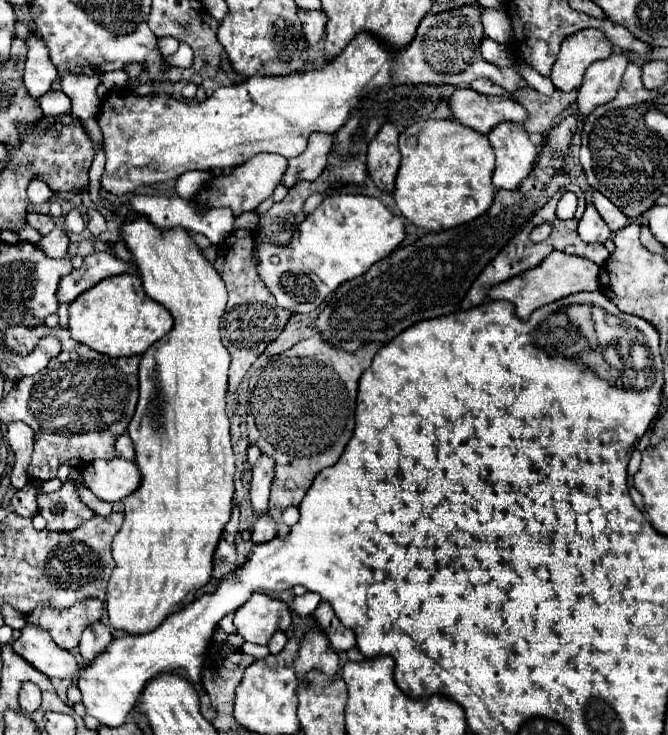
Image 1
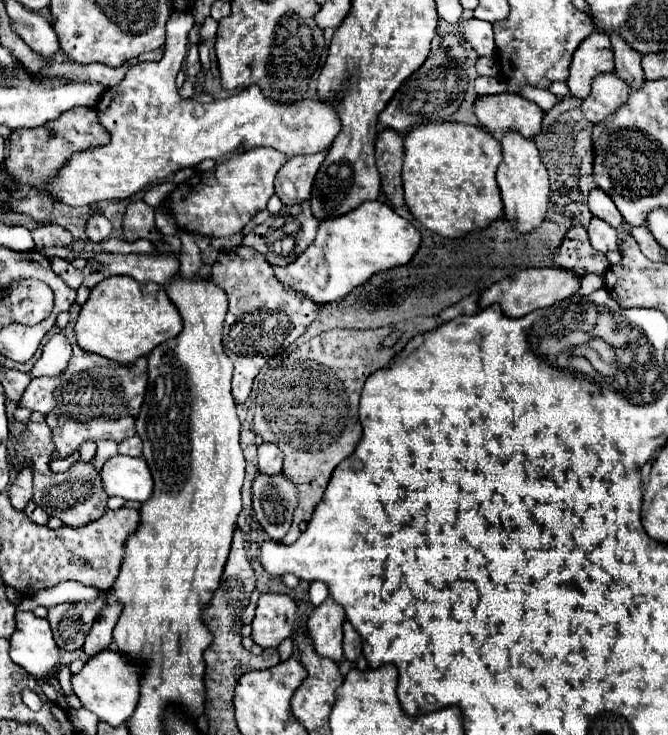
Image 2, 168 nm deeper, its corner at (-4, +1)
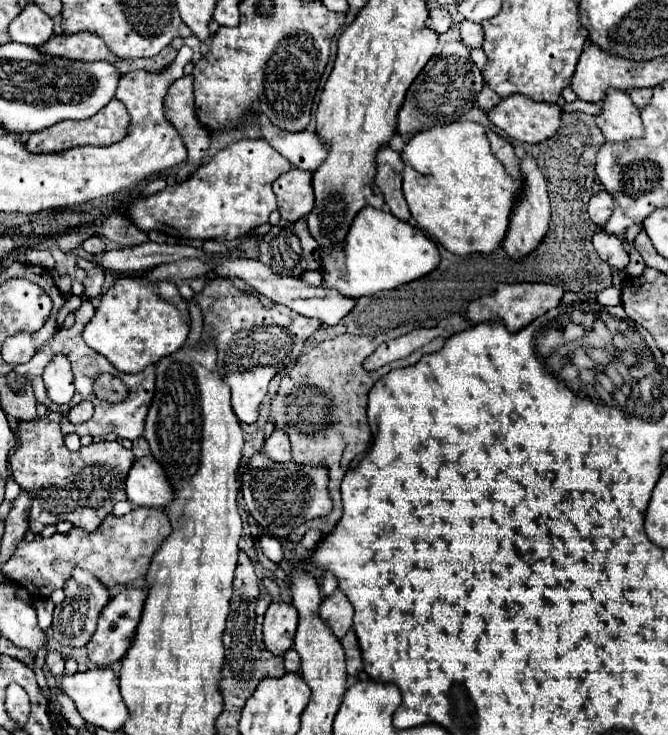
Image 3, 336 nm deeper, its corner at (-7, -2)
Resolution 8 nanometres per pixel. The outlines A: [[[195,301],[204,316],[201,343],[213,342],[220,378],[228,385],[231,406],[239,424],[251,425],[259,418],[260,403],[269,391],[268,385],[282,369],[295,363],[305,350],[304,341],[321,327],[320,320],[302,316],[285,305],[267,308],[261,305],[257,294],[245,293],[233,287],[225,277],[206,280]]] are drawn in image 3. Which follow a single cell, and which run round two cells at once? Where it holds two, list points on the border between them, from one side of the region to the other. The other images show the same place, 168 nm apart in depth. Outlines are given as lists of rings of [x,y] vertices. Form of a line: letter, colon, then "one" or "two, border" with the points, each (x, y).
A: one

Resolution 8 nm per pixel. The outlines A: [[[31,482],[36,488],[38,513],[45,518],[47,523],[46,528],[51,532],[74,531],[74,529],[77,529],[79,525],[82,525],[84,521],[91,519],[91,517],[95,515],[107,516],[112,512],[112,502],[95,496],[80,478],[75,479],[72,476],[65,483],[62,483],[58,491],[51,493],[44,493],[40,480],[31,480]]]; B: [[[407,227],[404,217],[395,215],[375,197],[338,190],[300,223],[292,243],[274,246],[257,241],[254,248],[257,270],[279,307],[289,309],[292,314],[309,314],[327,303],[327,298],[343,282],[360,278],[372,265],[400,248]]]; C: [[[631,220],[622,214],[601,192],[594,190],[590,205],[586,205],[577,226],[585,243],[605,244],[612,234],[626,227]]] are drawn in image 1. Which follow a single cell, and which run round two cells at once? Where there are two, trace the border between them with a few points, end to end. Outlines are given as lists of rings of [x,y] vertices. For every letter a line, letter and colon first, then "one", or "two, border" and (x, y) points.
A: two, border (77, 479), (75, 482), (77, 494), (95, 514)
B: one
C: two, border (592, 203), (600, 218), (612, 233)

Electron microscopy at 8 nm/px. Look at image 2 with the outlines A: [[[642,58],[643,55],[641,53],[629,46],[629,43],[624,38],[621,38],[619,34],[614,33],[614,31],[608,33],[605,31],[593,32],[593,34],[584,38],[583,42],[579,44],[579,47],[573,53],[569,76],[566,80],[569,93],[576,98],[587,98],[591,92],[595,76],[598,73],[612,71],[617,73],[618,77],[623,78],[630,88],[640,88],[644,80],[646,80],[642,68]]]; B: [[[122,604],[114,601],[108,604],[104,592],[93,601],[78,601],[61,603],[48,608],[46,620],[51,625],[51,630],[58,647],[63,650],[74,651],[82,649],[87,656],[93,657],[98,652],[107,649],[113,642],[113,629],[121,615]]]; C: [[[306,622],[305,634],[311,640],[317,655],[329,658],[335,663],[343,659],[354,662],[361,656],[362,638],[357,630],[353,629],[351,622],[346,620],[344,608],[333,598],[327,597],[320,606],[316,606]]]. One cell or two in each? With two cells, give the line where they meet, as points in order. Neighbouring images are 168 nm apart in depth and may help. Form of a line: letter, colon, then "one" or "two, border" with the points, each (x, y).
A: two, border (608, 33), (613, 53), (614, 70)
B: two, border (108, 604), (94, 618), (84, 638), (82, 648)
C: two, border (345, 619), (341, 627), (341, 648), (344, 658)

